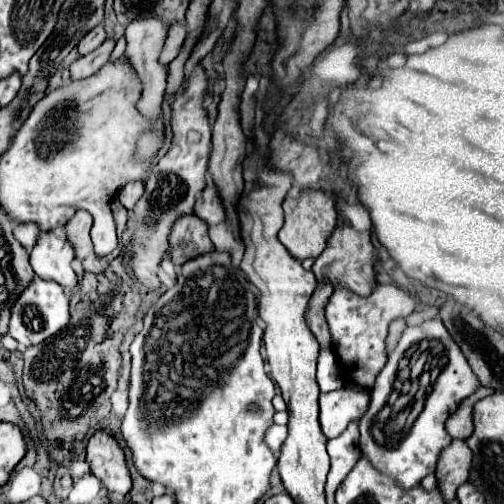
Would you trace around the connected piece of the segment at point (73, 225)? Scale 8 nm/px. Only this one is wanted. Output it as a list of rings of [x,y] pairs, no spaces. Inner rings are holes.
[[[78,211],[64,227],[66,229],[66,239],[72,243],[72,247],[76,251],[76,257],[82,261],[84,271],[102,273],[108,267],[108,263],[120,255],[120,247],[106,257],[96,257],[96,253],[92,249],[90,235],[88,235],[90,227],[92,227],[92,215],[86,213],[86,211]]]

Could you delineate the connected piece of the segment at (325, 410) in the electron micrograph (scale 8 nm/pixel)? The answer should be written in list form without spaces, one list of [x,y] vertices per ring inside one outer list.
[[[342,387],[320,395],[320,427],[328,439],[338,437],[346,425],[360,419],[370,403],[370,395]]]

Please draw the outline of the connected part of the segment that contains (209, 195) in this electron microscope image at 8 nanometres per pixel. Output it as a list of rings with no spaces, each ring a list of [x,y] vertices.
[[[208,179],[206,189],[200,193],[200,197],[196,199],[194,205],[194,215],[200,217],[202,221],[206,221],[208,225],[218,225],[222,221],[226,221],[226,213],[224,213],[224,205],[218,197],[216,185],[212,183],[212,179]]]

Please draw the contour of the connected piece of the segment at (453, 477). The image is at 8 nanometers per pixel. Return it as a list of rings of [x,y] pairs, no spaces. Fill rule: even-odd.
[[[454,439],[440,455],[436,467],[438,489],[446,503],[456,499],[456,489],[468,481],[468,471],[472,463],[472,453],[464,441]]]

